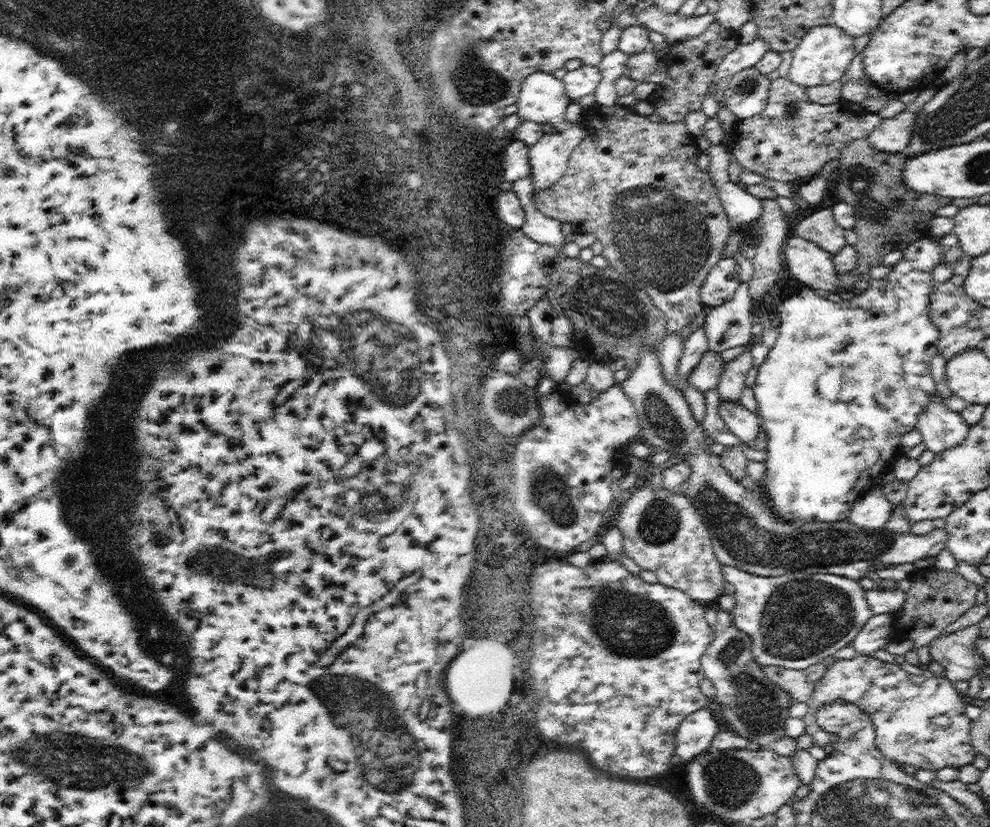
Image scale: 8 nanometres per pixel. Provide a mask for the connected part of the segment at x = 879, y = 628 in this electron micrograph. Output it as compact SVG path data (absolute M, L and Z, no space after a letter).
M873 614L867 624L861 628L861 632L855 636L851 642L851 648L863 656L873 654L875 650L887 648L889 644L889 634L893 632L893 622L895 616L891 614Z

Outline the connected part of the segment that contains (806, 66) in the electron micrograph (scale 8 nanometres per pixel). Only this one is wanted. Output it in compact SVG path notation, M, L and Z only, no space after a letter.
M833 24L819 26L819 28L809 28L807 34L801 38L797 50L791 52L791 66L789 66L789 82L809 88L809 86L823 86L831 84L835 80L841 80L847 66L855 58L853 54L853 38L835 28Z

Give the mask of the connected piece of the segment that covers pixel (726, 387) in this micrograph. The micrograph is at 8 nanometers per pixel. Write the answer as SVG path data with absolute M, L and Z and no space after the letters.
M745 350L743 354L739 356L733 356L721 376L719 376L719 382L717 382L717 392L719 392L719 398L725 398L729 402L737 402L739 396L741 396L741 390L745 388L745 380L747 380L747 372L753 368L753 356L749 350Z

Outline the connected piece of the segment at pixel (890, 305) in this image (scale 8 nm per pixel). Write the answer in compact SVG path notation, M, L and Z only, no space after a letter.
M931 234L921 236L917 240L913 240L905 250L903 256L897 264L891 266L889 274L885 278L865 278L867 280L867 288L863 292L851 292L847 294L845 304L833 304L829 300L825 300L825 294L811 290L811 288L803 288L801 294L797 294L791 300L785 300L777 310L777 318L779 318L779 328L777 328L777 342L773 344L773 348L769 350L769 354L765 356L763 364L757 370L757 378L751 386L755 402L757 402L757 418L761 422L761 430L767 436L767 448L765 448L765 476L759 484L759 492L763 494L771 516L775 522L779 524L835 524L835 522L845 522L851 504L855 504L855 500L859 500L863 494L867 494L875 484L877 484L877 476L883 476L887 470L891 470L891 462L897 458L899 454L899 440L905 432L915 430L917 426L917 418L919 412L927 410L927 406L933 402L933 396L937 394L937 382L933 382L933 376L929 374L931 366L931 358L937 354L937 340L939 340L939 328L935 324L931 324L929 318L929 294L935 286L935 280L931 278L931 272L935 266L945 264L943 260L943 252L945 246L943 242L937 242Z

